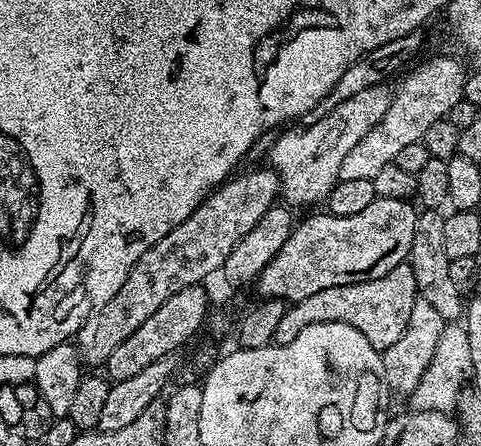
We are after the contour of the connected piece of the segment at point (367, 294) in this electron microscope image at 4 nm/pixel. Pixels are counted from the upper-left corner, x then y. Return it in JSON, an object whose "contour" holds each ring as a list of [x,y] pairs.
{"contour":[[[409,262],[397,264],[388,274],[380,278],[372,278],[364,282],[352,282],[348,286],[332,286],[329,290],[320,290],[300,302],[290,304],[284,318],[276,326],[275,344],[287,344],[300,334],[300,330],[308,330],[308,326],[316,326],[324,322],[344,322],[344,326],[352,326],[352,330],[360,330],[368,342],[379,350],[392,346],[400,334],[408,326],[408,318],[412,314],[412,306],[420,299],[416,286],[416,274],[412,274]]]}

